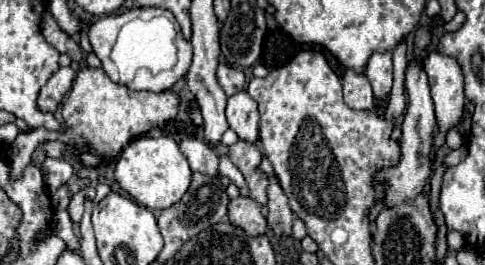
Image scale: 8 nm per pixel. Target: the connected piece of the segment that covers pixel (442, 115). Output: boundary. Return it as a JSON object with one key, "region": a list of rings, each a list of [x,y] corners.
{"region":[[[436,50],[424,58],[424,70],[430,80],[430,92],[436,108],[438,134],[434,144],[440,148],[446,142],[446,134],[456,128],[464,112],[464,78],[458,62]]]}

